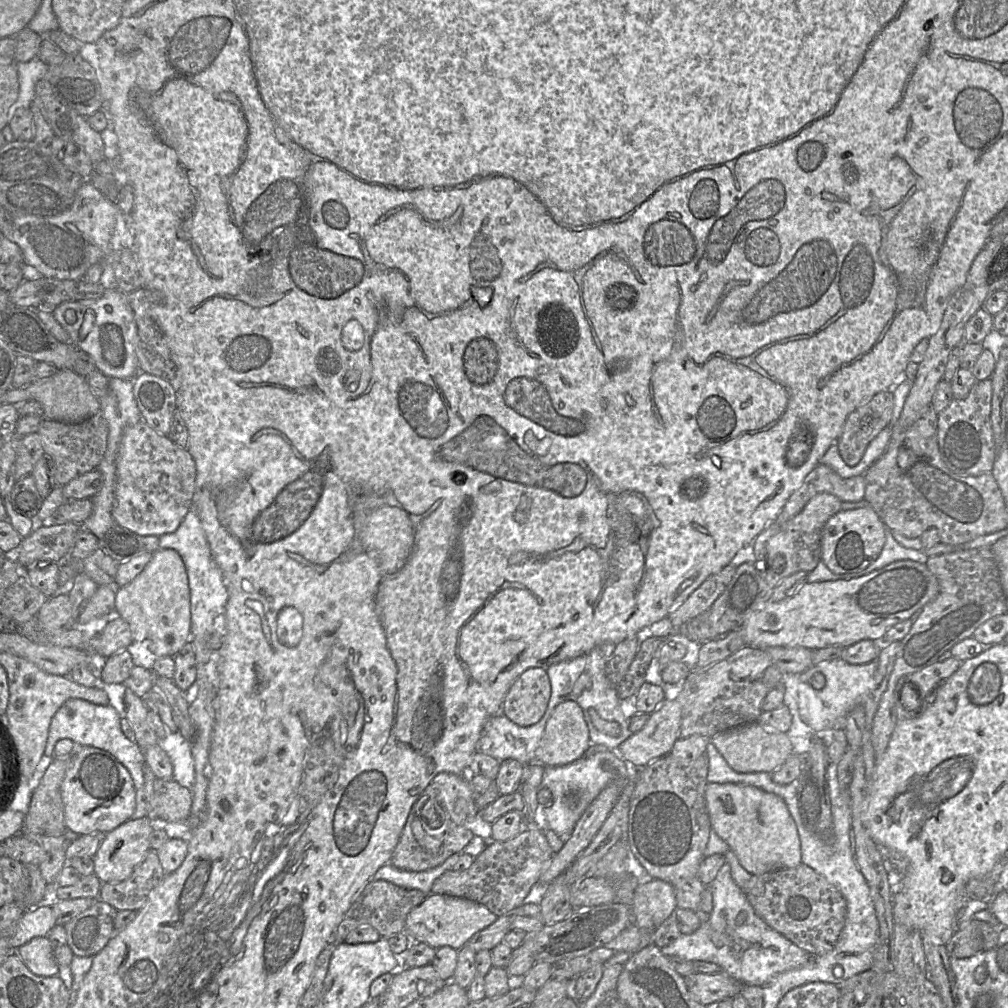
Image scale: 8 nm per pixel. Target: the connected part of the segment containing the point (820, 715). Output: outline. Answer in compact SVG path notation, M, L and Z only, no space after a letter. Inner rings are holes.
M836 658L831 661L823 661L819 664L812 665L809 669L800 673L799 689L798 689L798 706L801 720L806 723L815 733L823 732L824 730L844 730L846 726L847 716L849 712L857 705L862 705L866 697L876 687L875 674L878 669L877 660L861 664L849 664L841 658ZM815 673L822 673L826 678L826 685L821 690L814 689L810 684L810 680Z

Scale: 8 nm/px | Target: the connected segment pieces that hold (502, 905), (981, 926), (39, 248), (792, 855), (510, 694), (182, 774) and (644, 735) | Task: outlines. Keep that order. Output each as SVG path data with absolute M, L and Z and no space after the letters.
M527 825L512 839L489 842L467 870L446 871L434 881L431 893L466 898L484 905L497 917L504 916L524 903L553 855L543 831Z
M969 919L957 925L957 931L946 944L951 957L969 958L983 951L983 934L989 923L976 919Z
M85 181L73 203L61 213L12 217L12 241L21 248L24 264L33 266L41 275L61 280L80 279L90 266L103 263L107 257L118 211L114 202Z
M713 782L706 784L705 799L712 830L729 845L750 874L761 875L802 863L798 829L778 795L751 785Z
M530 667L514 680L503 701L503 714L515 724L536 724L545 714L551 696L546 669Z
M165 725L165 736L158 741L173 765L173 779L191 791L194 796L195 765L191 753L191 741L179 732Z
M677 699L666 700L652 713L644 727L633 733L617 747L619 756L635 767L643 767L671 752L675 741L680 737L682 706Z

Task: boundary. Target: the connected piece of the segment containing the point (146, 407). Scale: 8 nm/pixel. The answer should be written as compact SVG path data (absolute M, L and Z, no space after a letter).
M140 372L133 379L133 395L142 420L156 432L167 435L176 409L175 388L170 381Z

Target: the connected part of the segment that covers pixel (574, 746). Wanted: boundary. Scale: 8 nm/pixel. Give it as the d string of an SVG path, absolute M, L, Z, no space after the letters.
M573 700L558 704L546 723L535 759L546 766L563 766L581 758L590 745L582 708Z

